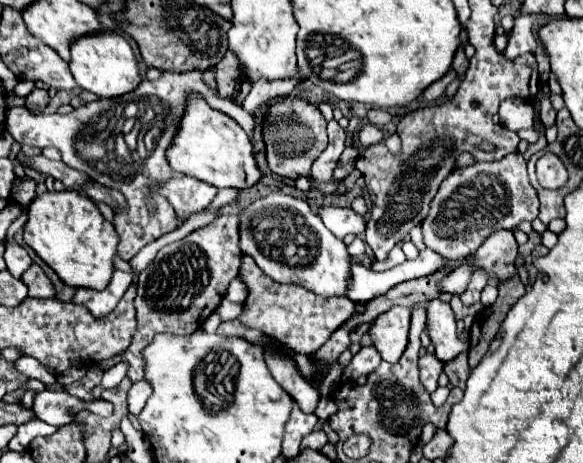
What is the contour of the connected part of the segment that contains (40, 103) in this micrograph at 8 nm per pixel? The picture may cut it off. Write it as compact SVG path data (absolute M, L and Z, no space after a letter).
M34 89L26 97L26 107L32 111L42 111L48 107L48 103L50 103L50 93L46 89Z

